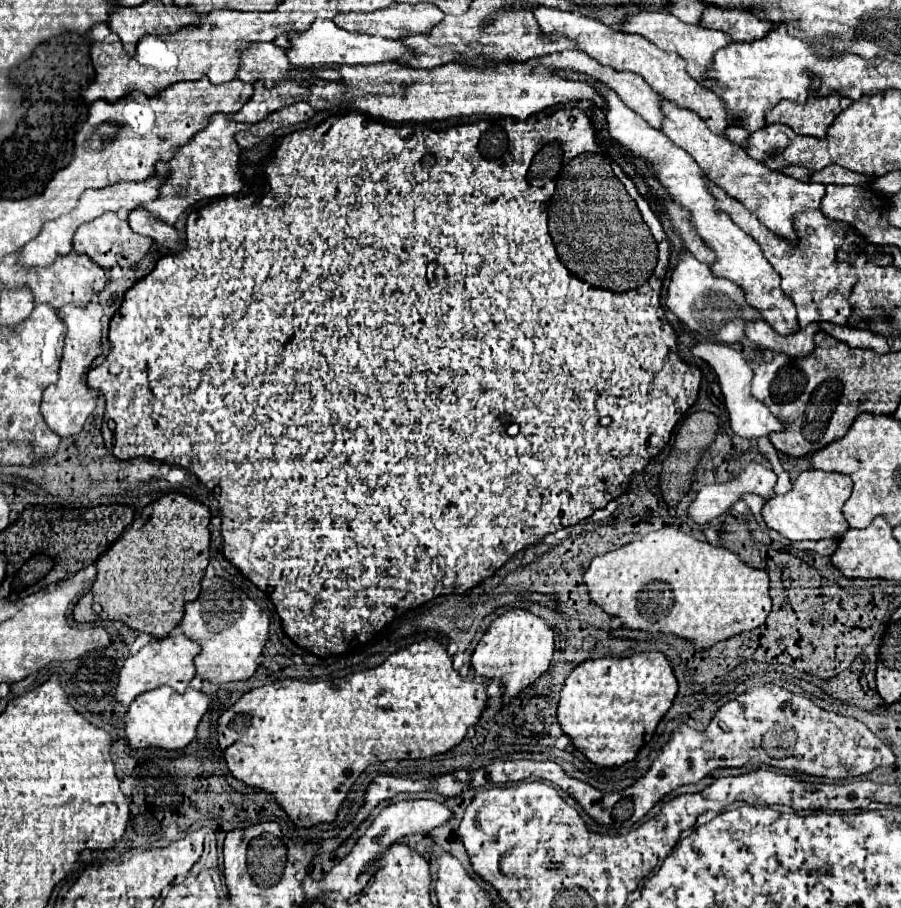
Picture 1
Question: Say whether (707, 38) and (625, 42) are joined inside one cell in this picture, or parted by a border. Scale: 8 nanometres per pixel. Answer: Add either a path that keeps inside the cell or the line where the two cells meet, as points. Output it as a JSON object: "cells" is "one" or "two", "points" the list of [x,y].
{"cells":"two","points":[[621,30],[626,33],[641,35],[654,43],[656,47],[678,54],[686,62],[688,75],[693,77],[700,85],[706,86]]}

